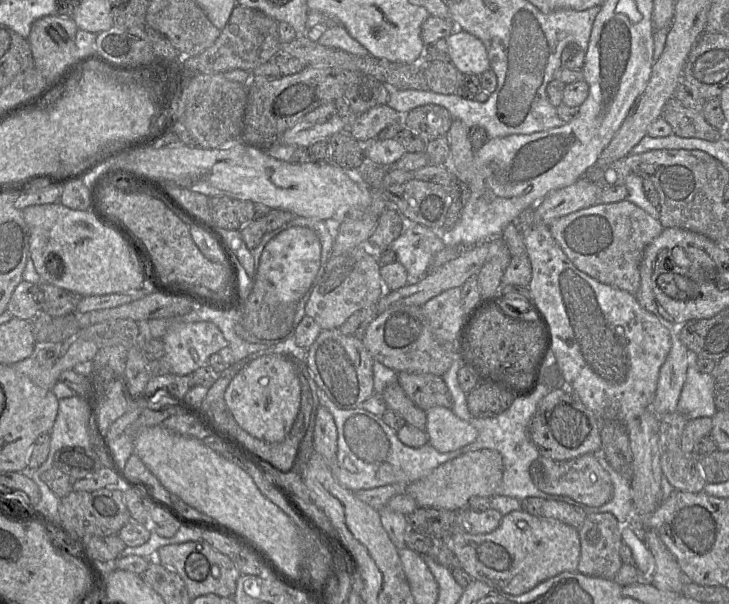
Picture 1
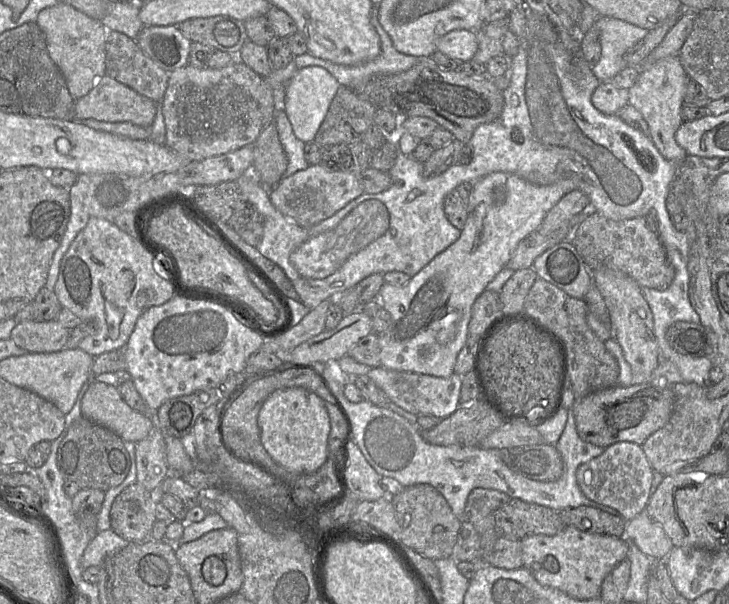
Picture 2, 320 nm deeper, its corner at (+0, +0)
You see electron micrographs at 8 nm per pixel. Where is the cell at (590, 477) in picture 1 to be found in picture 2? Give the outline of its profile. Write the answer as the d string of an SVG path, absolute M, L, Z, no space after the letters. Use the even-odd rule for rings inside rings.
M555 445L503 448L500 457L511 470L528 479L553 482L564 473L564 462Z

